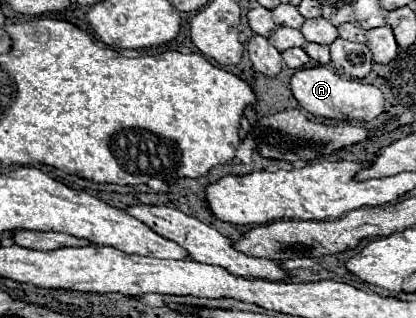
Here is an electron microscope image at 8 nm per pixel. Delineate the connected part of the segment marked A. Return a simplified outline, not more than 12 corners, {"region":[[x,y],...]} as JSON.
{"region":[[331,67],[297,69],[291,91],[317,119],[373,121],[383,93]]}

